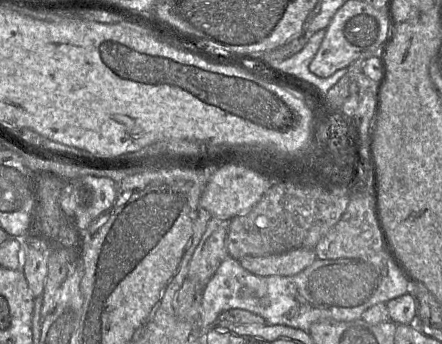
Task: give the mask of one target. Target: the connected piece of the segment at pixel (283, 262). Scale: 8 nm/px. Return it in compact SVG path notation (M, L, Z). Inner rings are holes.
M298 248L268 256L245 256L239 259L247 271L255 275L293 276L317 259L315 248Z

